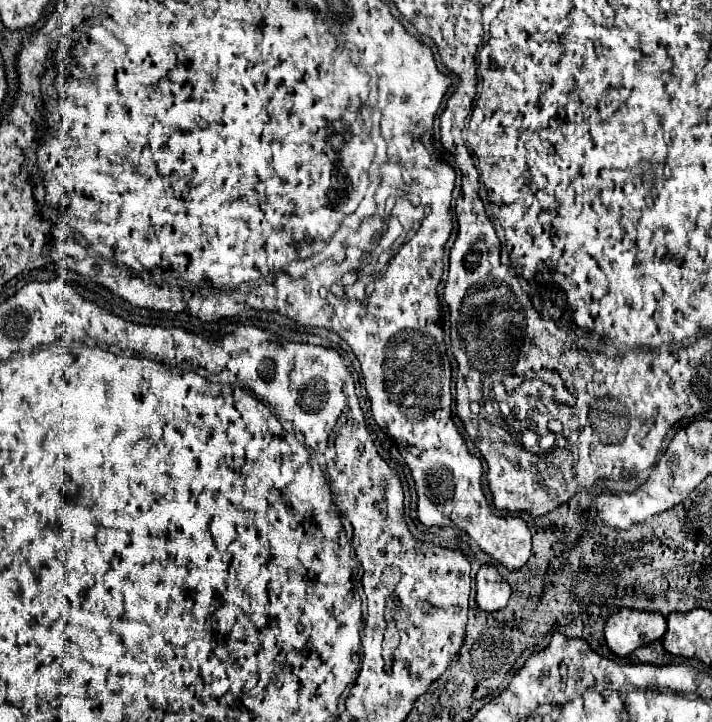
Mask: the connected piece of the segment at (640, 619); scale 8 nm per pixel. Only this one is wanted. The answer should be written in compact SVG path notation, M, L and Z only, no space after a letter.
M619 609L605 623L605 641L615 655L623 657L641 645L649 645L655 639L661 639L665 635L665 629L667 629L667 623L665 623L665 617L661 613L649 613L649 611L637 611L637 609Z

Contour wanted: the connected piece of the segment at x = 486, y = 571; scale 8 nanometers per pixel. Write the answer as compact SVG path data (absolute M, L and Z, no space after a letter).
M483 565L477 573L477 605L483 611L499 611L507 605L511 597L511 587L507 579L497 571L495 565Z

